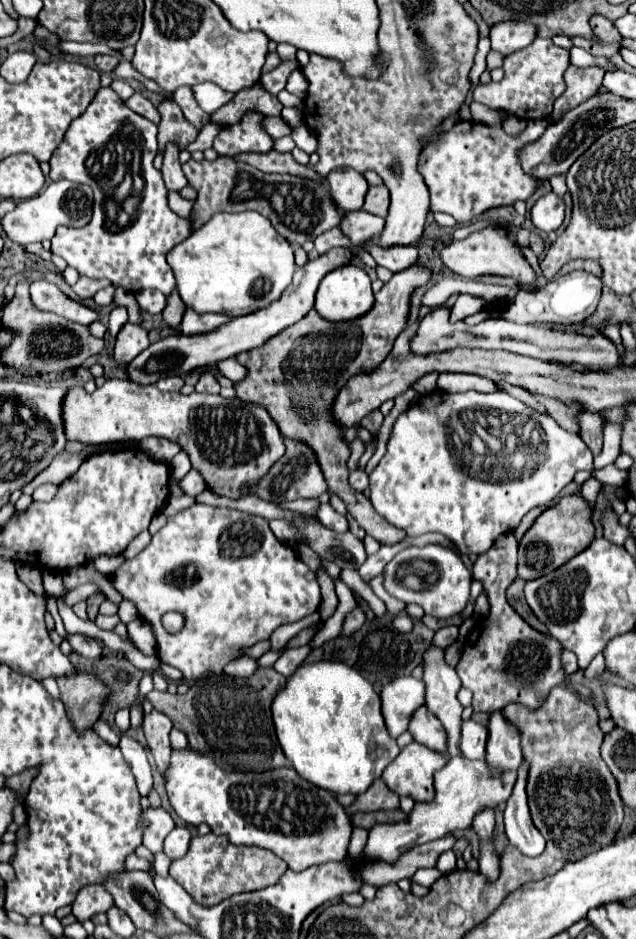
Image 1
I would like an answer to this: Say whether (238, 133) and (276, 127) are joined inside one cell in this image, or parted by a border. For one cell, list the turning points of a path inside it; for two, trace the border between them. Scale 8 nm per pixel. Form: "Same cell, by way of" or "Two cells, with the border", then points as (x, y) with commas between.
Two cells, with the border (264, 117), (264, 120), (261, 124), (261, 128), (265, 132), (267, 132), (267, 134), (271, 136), (271, 138), (274, 141)

